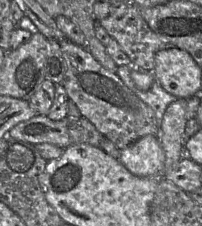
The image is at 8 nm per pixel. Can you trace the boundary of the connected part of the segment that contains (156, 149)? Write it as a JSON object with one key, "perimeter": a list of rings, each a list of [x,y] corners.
{"perimeter":[[[146,135],[121,149],[120,162],[138,177],[152,177],[162,171],[165,153],[156,136]]]}

